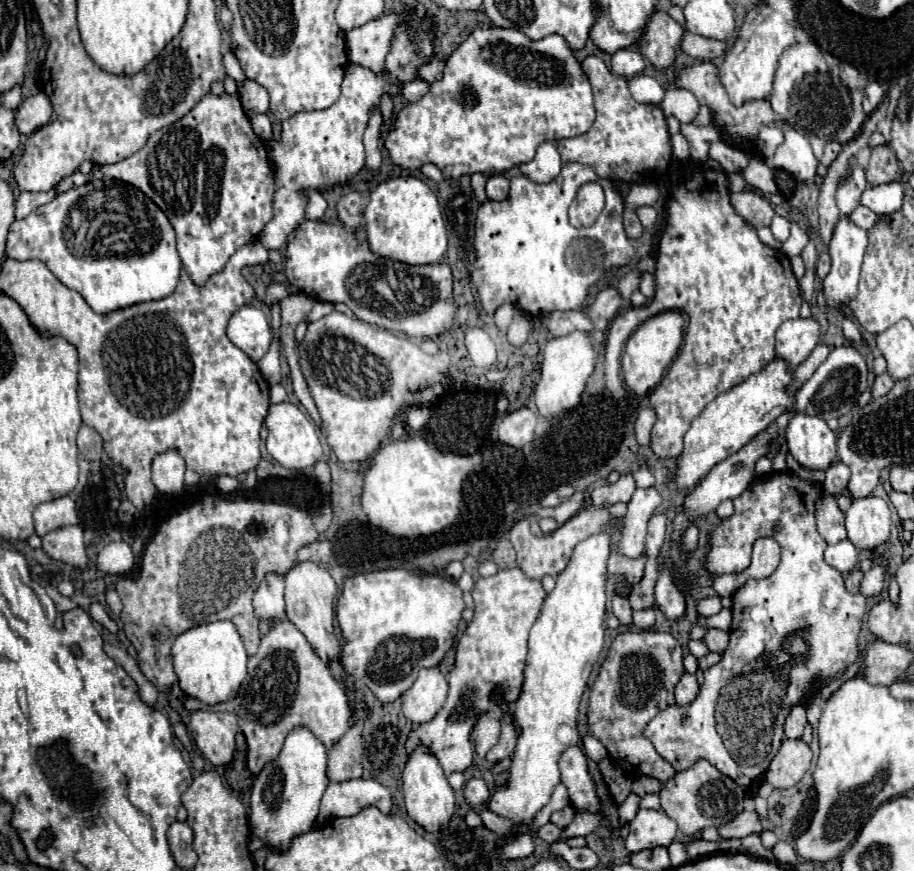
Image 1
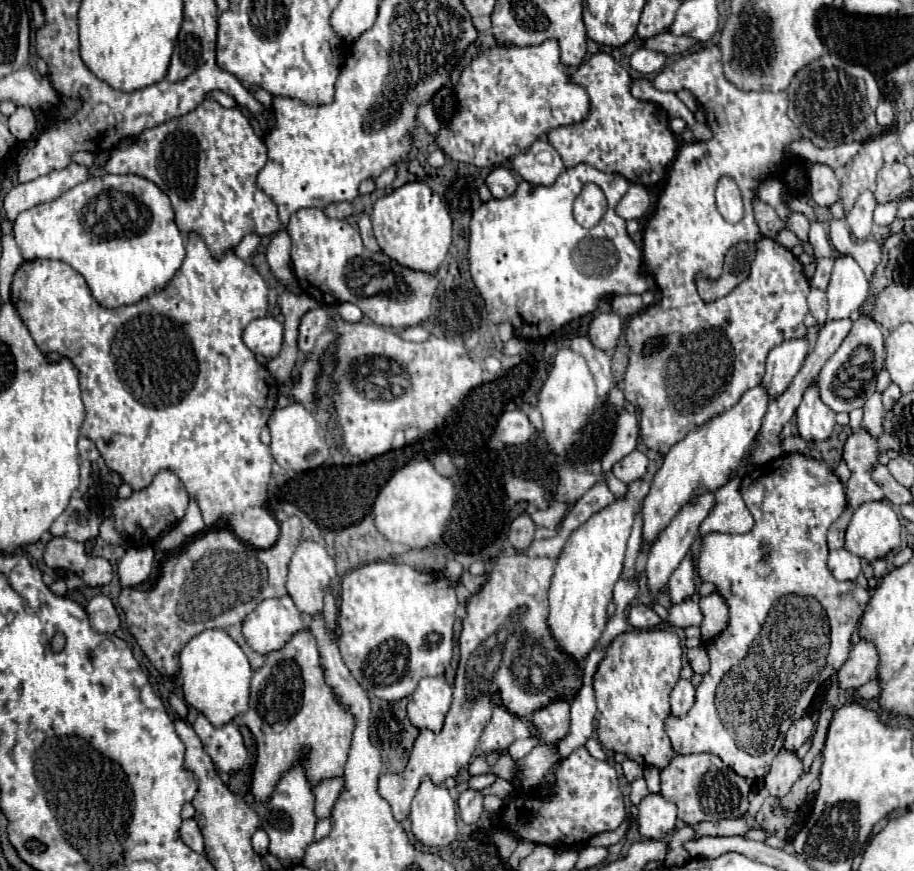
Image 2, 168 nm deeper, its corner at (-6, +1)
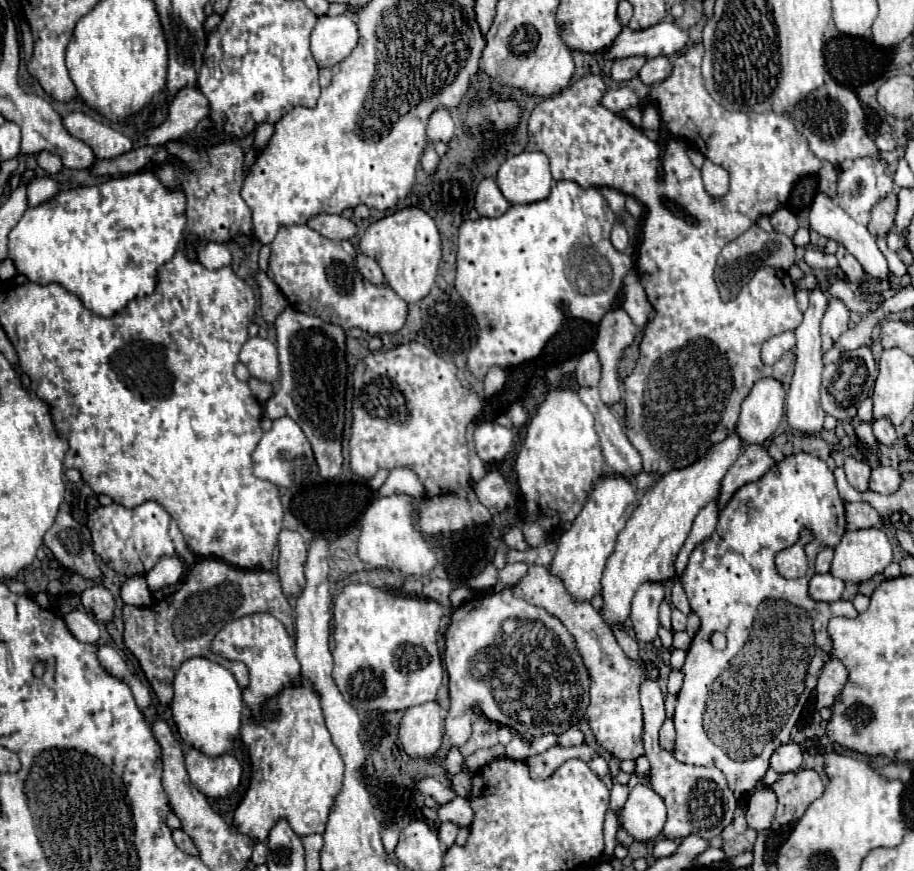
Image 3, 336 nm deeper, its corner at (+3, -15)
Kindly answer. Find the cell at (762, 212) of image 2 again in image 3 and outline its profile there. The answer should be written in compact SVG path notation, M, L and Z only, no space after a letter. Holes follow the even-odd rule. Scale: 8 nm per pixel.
M753 224L745 234L741 234L737 240L729 242L721 250L721 256L719 256L717 268L715 268L715 280L717 280L717 288L719 288L719 294L721 294L721 300L725 300L725 302L733 300L739 294L739 288L745 286L751 280L755 270L759 270L763 266L787 270L793 262L795 262L795 246L785 234L765 232L763 228Z

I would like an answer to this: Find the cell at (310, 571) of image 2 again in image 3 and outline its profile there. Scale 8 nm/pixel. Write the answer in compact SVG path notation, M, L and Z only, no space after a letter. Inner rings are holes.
M283 530L279 534L279 564L277 572L281 578L281 588L287 596L301 596L305 588L305 556L307 544L299 532Z

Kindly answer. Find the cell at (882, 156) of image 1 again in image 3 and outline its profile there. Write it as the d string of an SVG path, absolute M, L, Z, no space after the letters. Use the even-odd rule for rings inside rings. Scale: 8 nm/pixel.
M889 192L883 200L879 200L873 206L871 220L867 224L869 232L873 236L887 236L887 232L893 228L895 212L897 212L897 194L895 192Z

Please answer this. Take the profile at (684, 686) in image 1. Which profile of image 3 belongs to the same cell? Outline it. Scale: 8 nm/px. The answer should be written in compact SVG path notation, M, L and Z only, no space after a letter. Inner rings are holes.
M665 718L663 726L661 726L661 732L659 732L659 744L665 748L665 750L673 750L673 740L675 740L675 728L673 728L673 718Z

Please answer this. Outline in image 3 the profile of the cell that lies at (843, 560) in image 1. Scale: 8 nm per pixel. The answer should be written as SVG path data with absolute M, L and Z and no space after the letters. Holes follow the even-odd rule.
M815 574L809 582L809 592L819 602L833 602L839 600L845 590L845 582L841 578L835 578L833 574Z

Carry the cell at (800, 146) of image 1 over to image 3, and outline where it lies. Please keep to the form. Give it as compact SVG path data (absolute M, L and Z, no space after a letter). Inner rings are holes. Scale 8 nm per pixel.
M817 192L813 204L811 204L811 214L809 214L809 222L811 222L811 230L815 230L817 234L825 236L825 238L833 238L835 242L843 244L847 248L847 252L851 252L859 264L863 266L863 270L869 274L869 276L875 276L875 278L887 278L889 274L889 266L887 266L887 260L885 256L879 252L879 248L875 246L875 240L873 236L869 234L869 230L863 226L863 224L857 224L851 216L847 216L835 202L833 198L829 198L827 194L823 192Z

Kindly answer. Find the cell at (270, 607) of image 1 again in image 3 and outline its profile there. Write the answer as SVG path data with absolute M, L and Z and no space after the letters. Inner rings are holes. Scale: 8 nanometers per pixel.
M253 614L253 616L243 616L239 620L229 622L215 636L211 650L227 660L239 660L249 668L249 686L243 692L243 698L251 714L255 716L259 716L259 710L265 698L275 696L283 686L301 682L299 660L295 656L295 642L289 636L287 628L269 614Z

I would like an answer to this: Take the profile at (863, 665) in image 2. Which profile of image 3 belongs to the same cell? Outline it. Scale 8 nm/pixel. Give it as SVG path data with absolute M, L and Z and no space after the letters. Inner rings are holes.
M831 658L829 664L825 664L825 668L821 670L821 676L819 676L819 684L815 688L819 708L833 706L841 698L841 692L847 684L847 674L849 672L847 672L845 664L841 664L841 660L837 660L837 658Z

